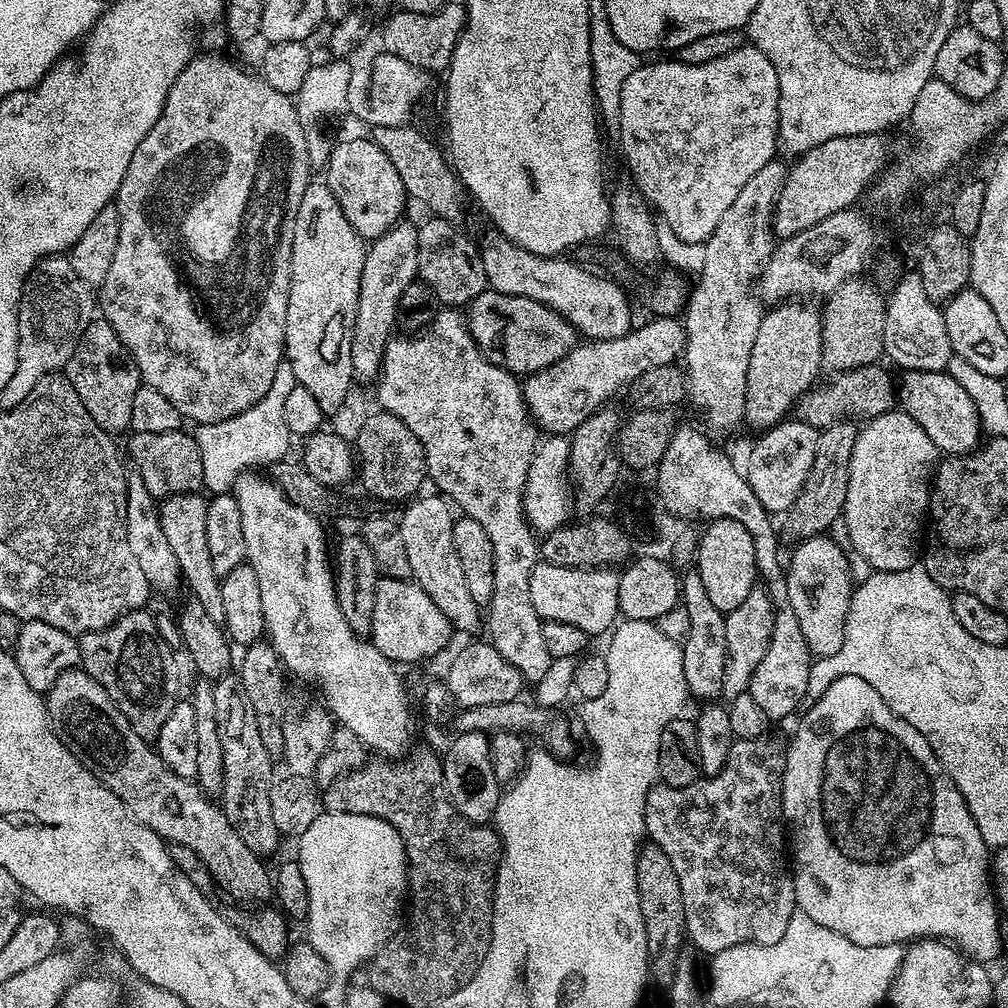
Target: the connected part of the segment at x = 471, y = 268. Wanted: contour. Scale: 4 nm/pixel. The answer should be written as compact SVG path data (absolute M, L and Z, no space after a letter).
M428 218L418 227L418 276L430 286L437 301L444 306L467 306L488 288L480 248L472 245L457 225L443 218Z

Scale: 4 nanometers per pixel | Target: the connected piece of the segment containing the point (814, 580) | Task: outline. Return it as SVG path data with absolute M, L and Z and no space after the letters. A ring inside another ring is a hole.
M821 534L819 536L812 536L808 540L801 540L795 545L796 548L792 552L792 561L787 561L786 575L788 578L788 598L789 606L794 610L794 614L798 617L798 622L802 626L802 634L806 638L806 646L812 651L813 657L819 658L821 656L833 656L838 654L838 650L842 650L842 640L846 634L846 614L850 610L850 602L852 601L852 589L854 587L854 579L852 580L852 572L848 569L849 553L839 548L834 541L831 540L831 535Z

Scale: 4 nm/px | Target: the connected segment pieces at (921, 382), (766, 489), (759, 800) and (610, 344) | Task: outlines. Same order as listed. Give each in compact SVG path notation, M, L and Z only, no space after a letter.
M905 371L904 385L901 383L898 388L898 400L902 405L903 411L910 414L910 418L914 418L914 422L918 422L918 426L922 426L922 430L926 430L926 434L932 442L934 442L939 453L945 455L964 455L970 451L975 451L979 447L982 440L982 429L980 427L980 419L977 414L977 407L974 406L973 399L970 394L966 393L961 385L947 371L938 372L910 372Z
M785 418L772 428L761 431L759 436L760 441L753 446L748 456L748 485L767 512L787 514L806 482L806 474L810 474L810 466L814 466L819 431L801 420Z
M765 734L753 740L733 739L732 749L726 760L726 766L718 776L709 776L685 788L672 788L663 782L657 783L655 788L648 792L646 800L646 814L644 815L644 830L647 839L657 844L666 858L670 858L670 866L674 866L674 874L678 874L678 886L682 886L682 902L686 910L687 937L695 946L705 952L708 958L717 956L722 950L730 950L730 946L743 944L773 944L786 934L786 926L790 926L790 918L797 911L793 869L786 857L786 821L784 819L784 803L782 802L782 778L786 770L788 746L785 737Z
M656 316L649 324L633 327L624 336L577 343L554 366L533 372L523 381L528 411L545 433L571 434L590 414L605 407L619 388L627 389L646 370L676 364L683 357L687 342L684 325L676 316Z

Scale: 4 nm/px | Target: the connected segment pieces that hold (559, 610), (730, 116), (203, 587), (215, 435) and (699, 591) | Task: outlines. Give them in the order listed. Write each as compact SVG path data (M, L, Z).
M538 562L534 566L534 574L530 574L530 598L541 621L566 622L569 626L578 626L578 630L586 630L589 637L596 638L599 632L607 633L620 616L619 582L620 572L608 566L567 568Z
M746 42L741 48L730 54L722 54L722 58L714 58L710 62L701 64L683 64L678 58L660 60L657 64L644 62L641 63L638 70L634 70L634 74L630 74L630 78L626 78L626 83L622 85L622 106L618 125L620 148L624 151L625 158L628 159L628 168L632 171L633 178L636 179L633 180L635 187L639 188L645 200L652 205L658 213L659 219L667 228L674 230L674 234L678 234L678 238L682 238L685 245L700 246L707 242L710 234L714 234L714 226L718 226L722 213L734 203L734 198L738 198L742 186L746 186L746 182L750 182L750 178L754 178L754 174L758 174L758 170L762 170L762 166L766 166L777 155L776 139L780 125L779 97L778 74L774 74L774 66L770 62L770 58L766 58L766 54L762 54L762 50L758 50L750 42Z
M182 492L167 497L159 505L158 511L162 522L162 534L166 534L166 542L170 550L174 550L174 558L178 558L180 575L183 583L188 584L191 599L202 602L206 614L214 618L214 622L223 625L222 594L220 593L221 577L214 574L214 565L210 562L210 550L206 543L206 510L208 500L195 492Z
M286 360L280 362L266 396L250 410L223 419L222 422L199 424L192 432L202 455L203 489L211 495L225 495L243 470L271 466L287 459L292 435L283 417L282 405L294 390L296 375Z
M695 570L683 573L680 590L682 607L690 614L690 630L682 642L684 657L682 671L686 673L686 686L693 697L700 702L716 702L724 696L722 690L722 674L726 674L726 622L725 613L710 602L706 594L706 586L702 586L702 578Z

